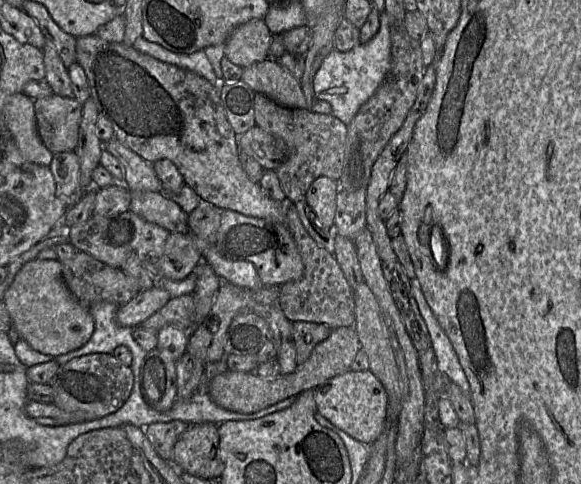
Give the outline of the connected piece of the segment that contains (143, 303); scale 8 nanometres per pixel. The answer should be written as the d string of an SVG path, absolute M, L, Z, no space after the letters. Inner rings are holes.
M157 284L148 290L140 290L137 295L126 304L119 306L117 321L120 325L135 328L141 322L160 310L171 296Z

